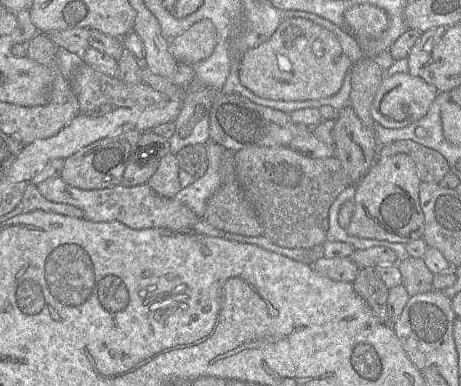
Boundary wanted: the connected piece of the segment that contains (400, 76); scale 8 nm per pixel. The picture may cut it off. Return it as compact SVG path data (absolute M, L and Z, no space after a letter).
M396 73L392 76L385 76L371 105L371 116L375 123L385 128L405 128L427 114L438 93L434 86L409 73Z

